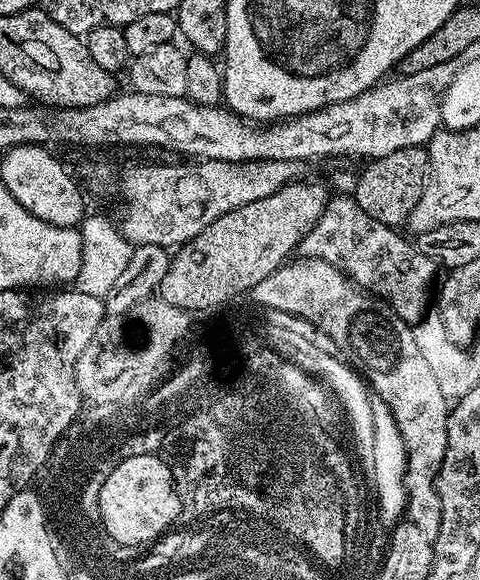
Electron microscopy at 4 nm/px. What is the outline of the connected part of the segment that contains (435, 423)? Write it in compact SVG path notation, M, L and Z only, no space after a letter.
M297 257L282 263L275 273L271 273L271 277L263 277L259 285L251 288L251 295L257 302L254 304L270 312L282 316L302 315L318 323L322 333L343 356L344 362L365 380L372 394L374 391L381 398L380 402L393 415L405 446L408 522L419 525L419 529L430 537L436 535L441 524L437 478L447 453L447 421L451 403L414 332L393 314L382 299L361 290L335 265L322 259Z

